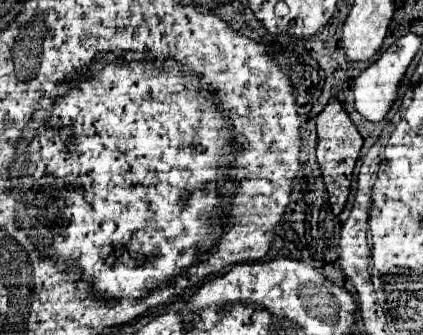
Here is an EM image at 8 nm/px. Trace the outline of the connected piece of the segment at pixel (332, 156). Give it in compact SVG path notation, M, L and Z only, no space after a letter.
M331 97L327 107L317 115L317 135L319 135L317 161L321 165L321 175L323 175L327 193L329 193L329 205L331 205L333 213L339 215L345 207L345 201L347 201L347 195L351 189L351 175L353 175L361 145L363 145L363 137L359 135L353 121L349 119L345 105L337 97Z

